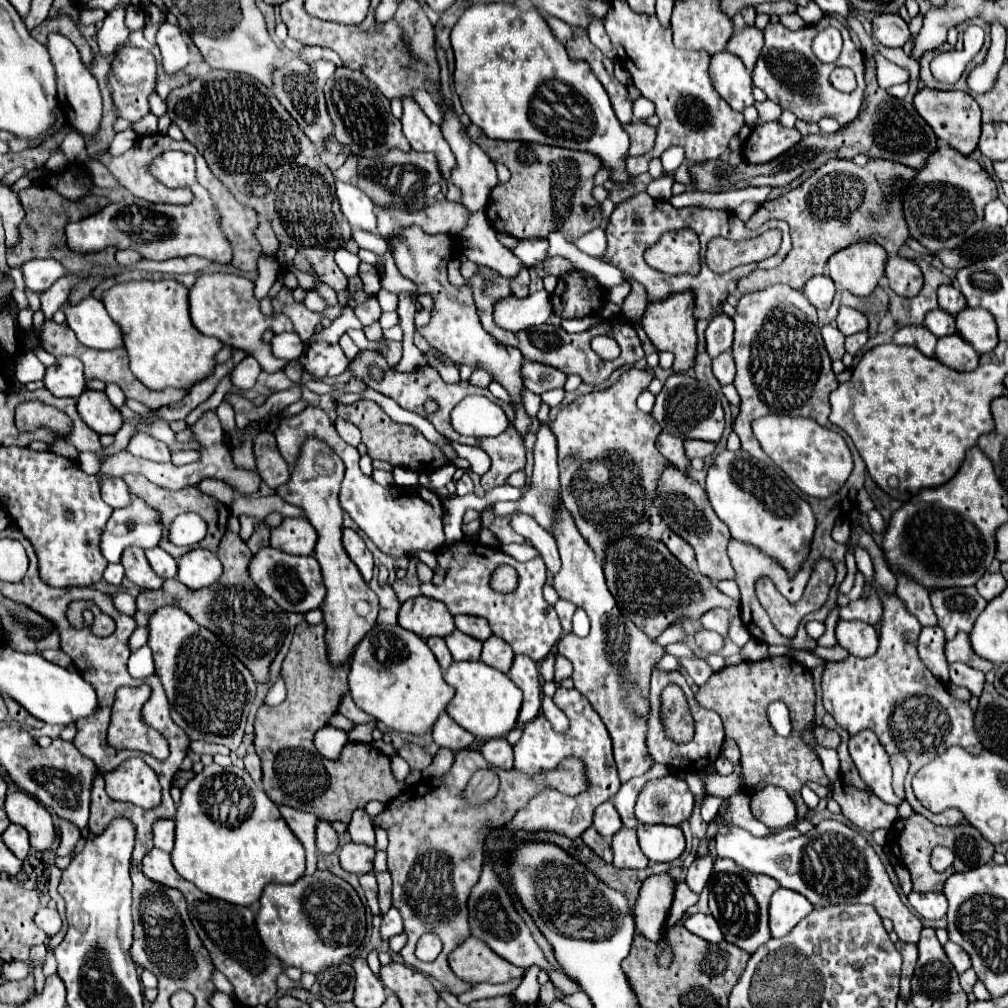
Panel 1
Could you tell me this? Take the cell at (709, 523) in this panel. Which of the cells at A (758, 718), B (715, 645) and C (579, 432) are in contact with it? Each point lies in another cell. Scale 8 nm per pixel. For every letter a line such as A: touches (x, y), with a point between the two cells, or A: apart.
A: apart
B: apart
C: touches (654, 485)

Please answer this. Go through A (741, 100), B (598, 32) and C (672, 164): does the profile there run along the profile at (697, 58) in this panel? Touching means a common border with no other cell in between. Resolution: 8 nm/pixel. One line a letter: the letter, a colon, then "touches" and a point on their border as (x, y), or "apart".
A: touches (716, 89)
B: touches (610, 41)
C: touches (677, 146)

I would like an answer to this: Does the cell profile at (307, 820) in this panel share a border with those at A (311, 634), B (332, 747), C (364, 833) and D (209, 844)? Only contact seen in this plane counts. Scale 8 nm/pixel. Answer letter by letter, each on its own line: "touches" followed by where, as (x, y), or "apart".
A: touches (300, 810)
B: apart
C: apart
D: touches (294, 836)

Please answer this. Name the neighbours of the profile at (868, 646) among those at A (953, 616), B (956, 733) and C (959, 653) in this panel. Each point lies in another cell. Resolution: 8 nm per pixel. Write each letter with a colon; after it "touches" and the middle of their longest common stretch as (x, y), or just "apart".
A: apart
B: touches (873, 653)
C: apart

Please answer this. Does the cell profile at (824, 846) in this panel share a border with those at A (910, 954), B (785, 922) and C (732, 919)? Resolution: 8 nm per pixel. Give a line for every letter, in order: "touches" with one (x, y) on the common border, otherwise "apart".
A: touches (907, 942)
B: touches (798, 893)
C: touches (748, 870)

